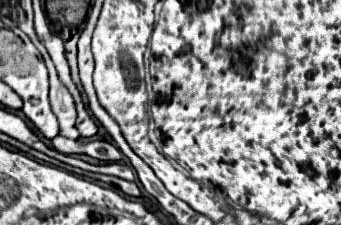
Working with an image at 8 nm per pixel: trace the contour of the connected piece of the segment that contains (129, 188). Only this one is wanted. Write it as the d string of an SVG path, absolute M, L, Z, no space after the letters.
M112 179L112 185L118 187L124 195L130 195L130 197L138 197L140 195L140 189L136 183L130 183L130 181L124 181L124 179Z

